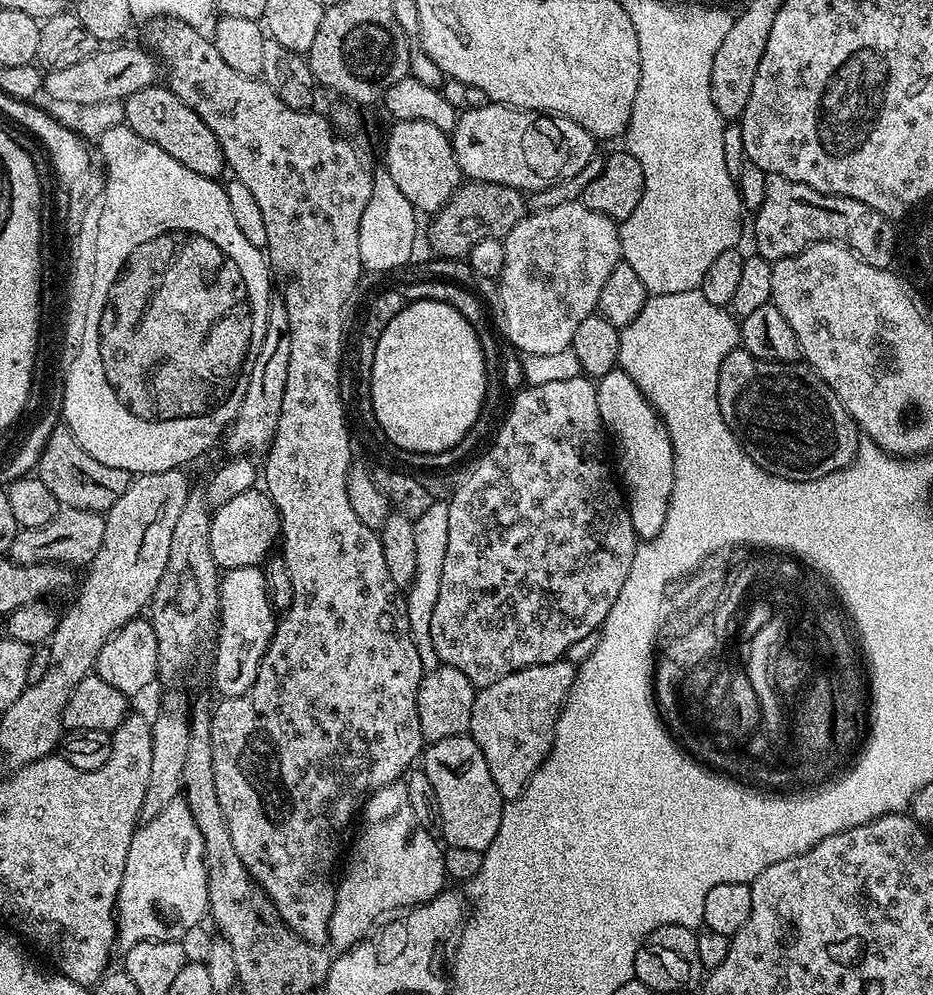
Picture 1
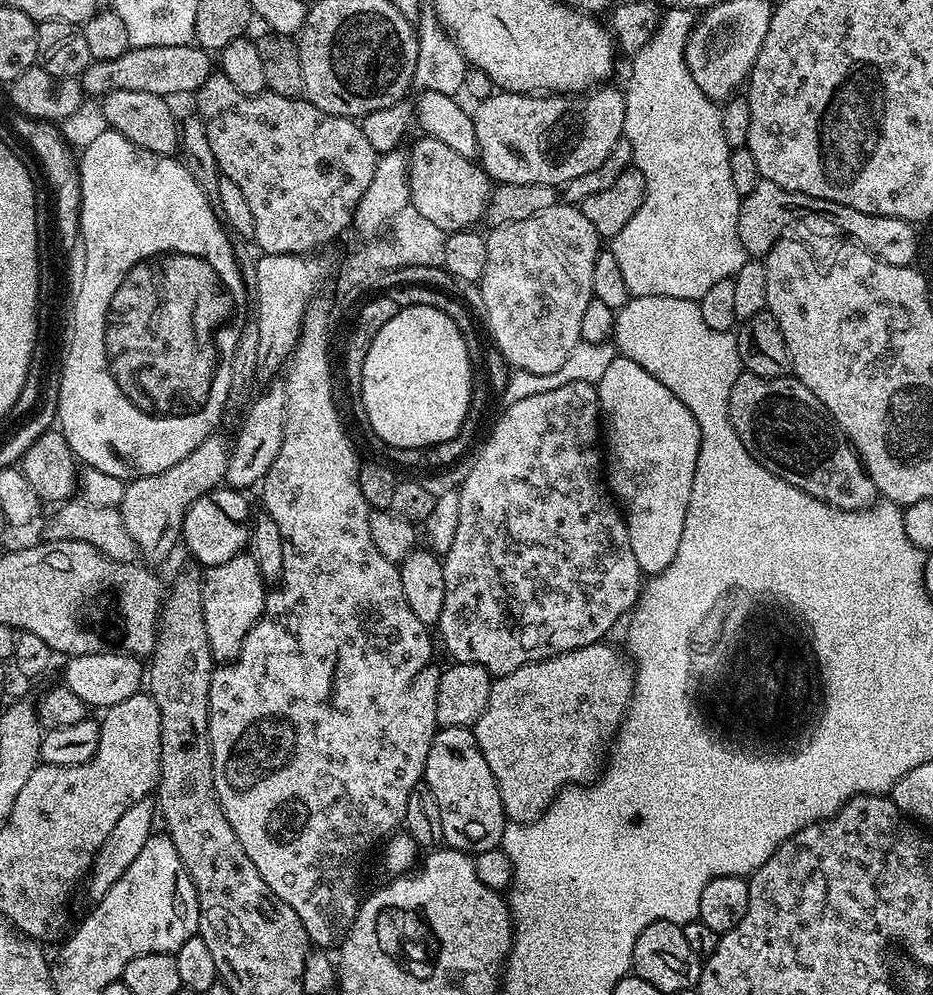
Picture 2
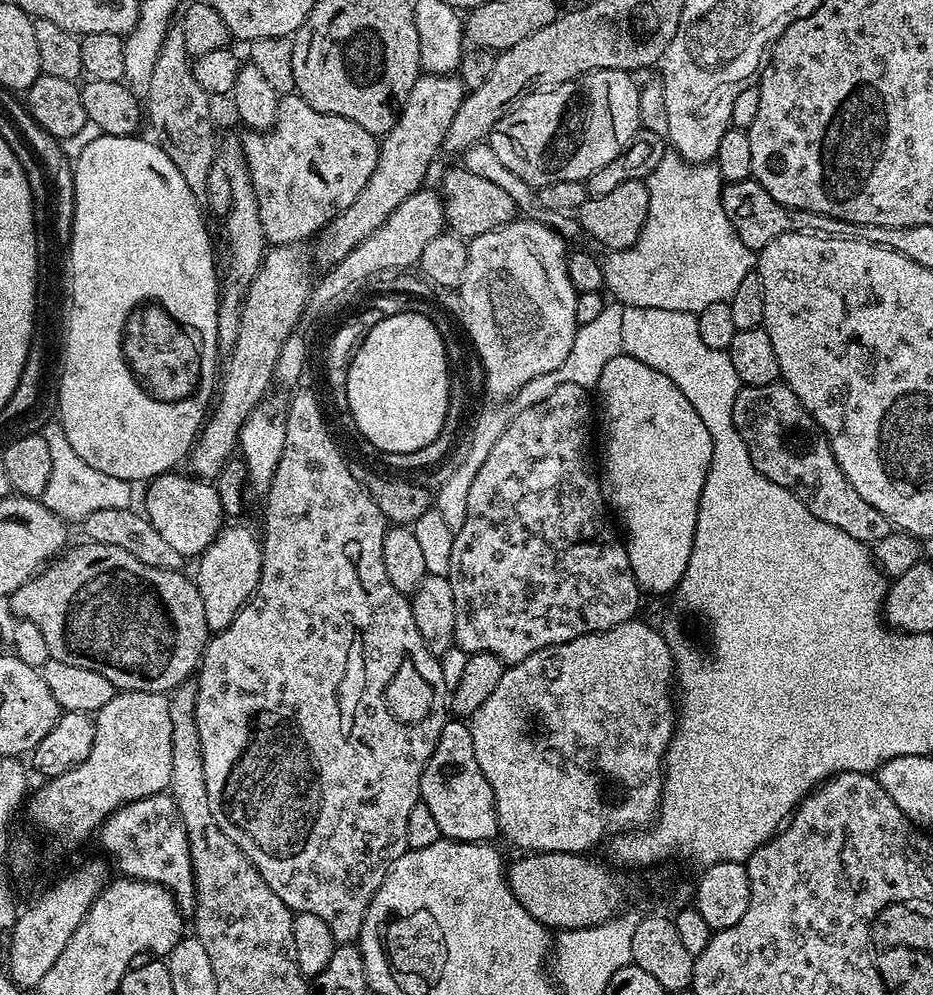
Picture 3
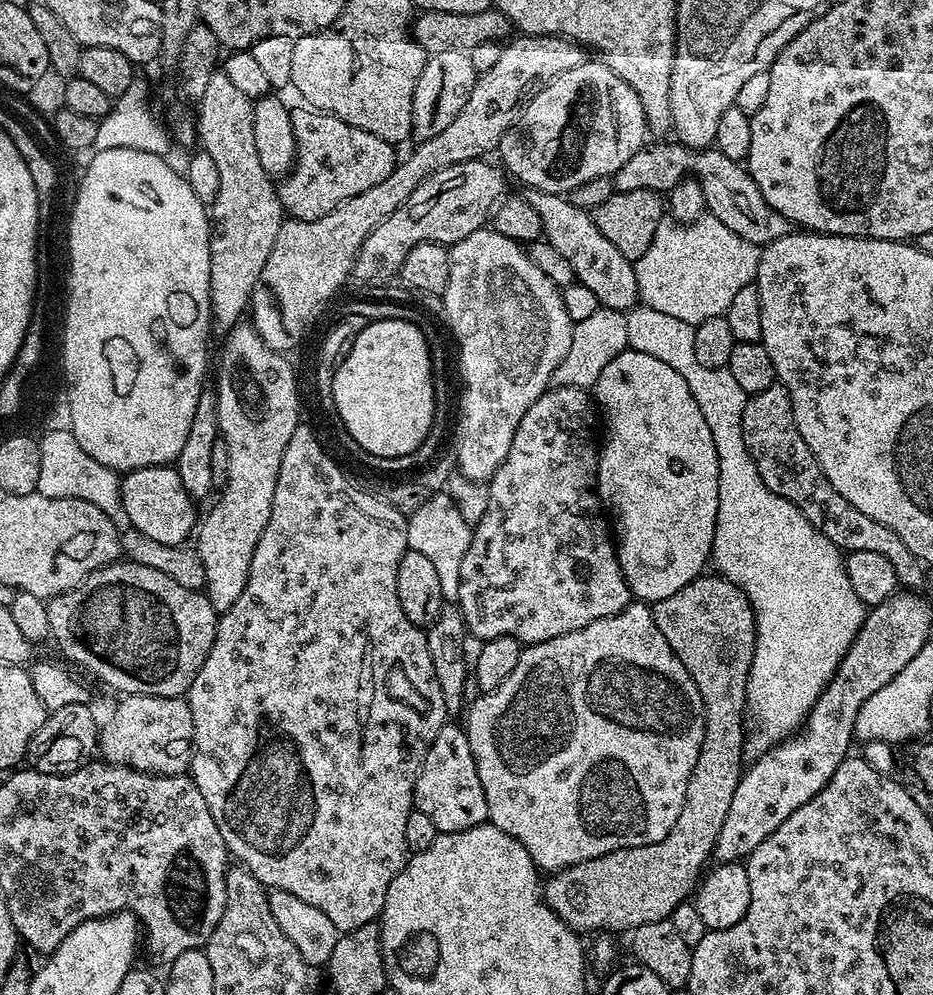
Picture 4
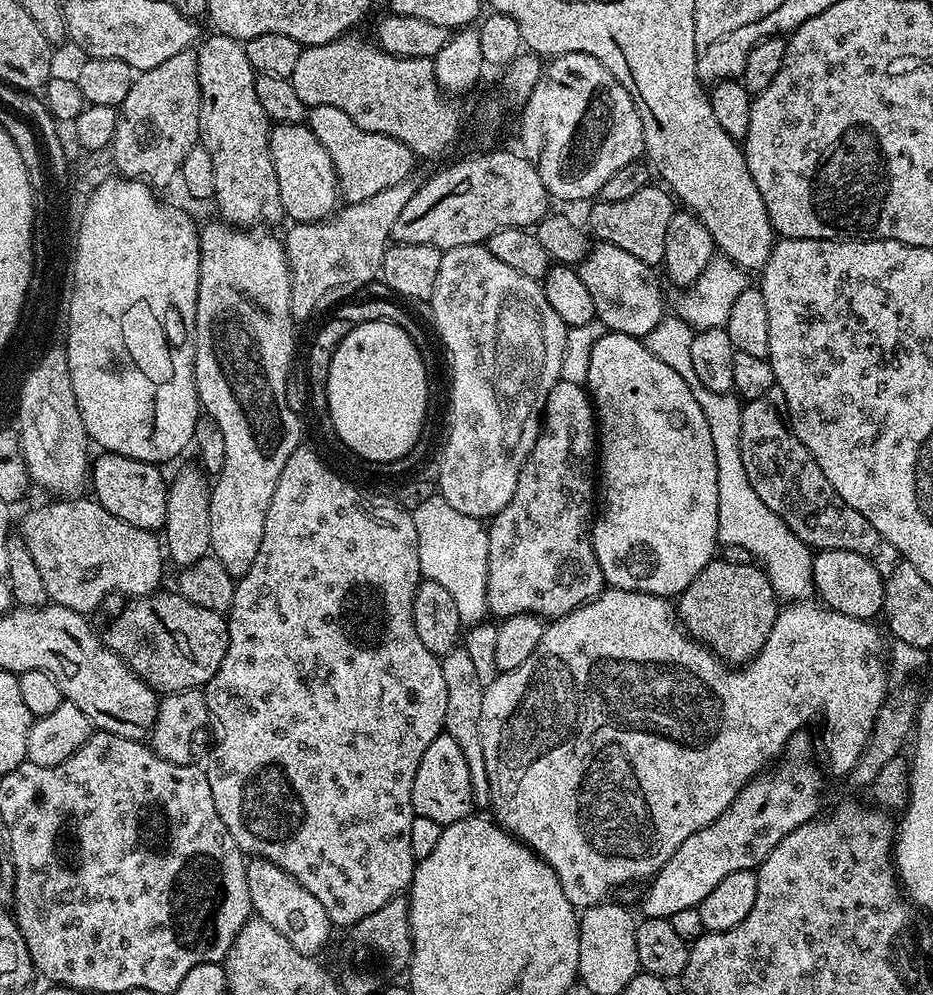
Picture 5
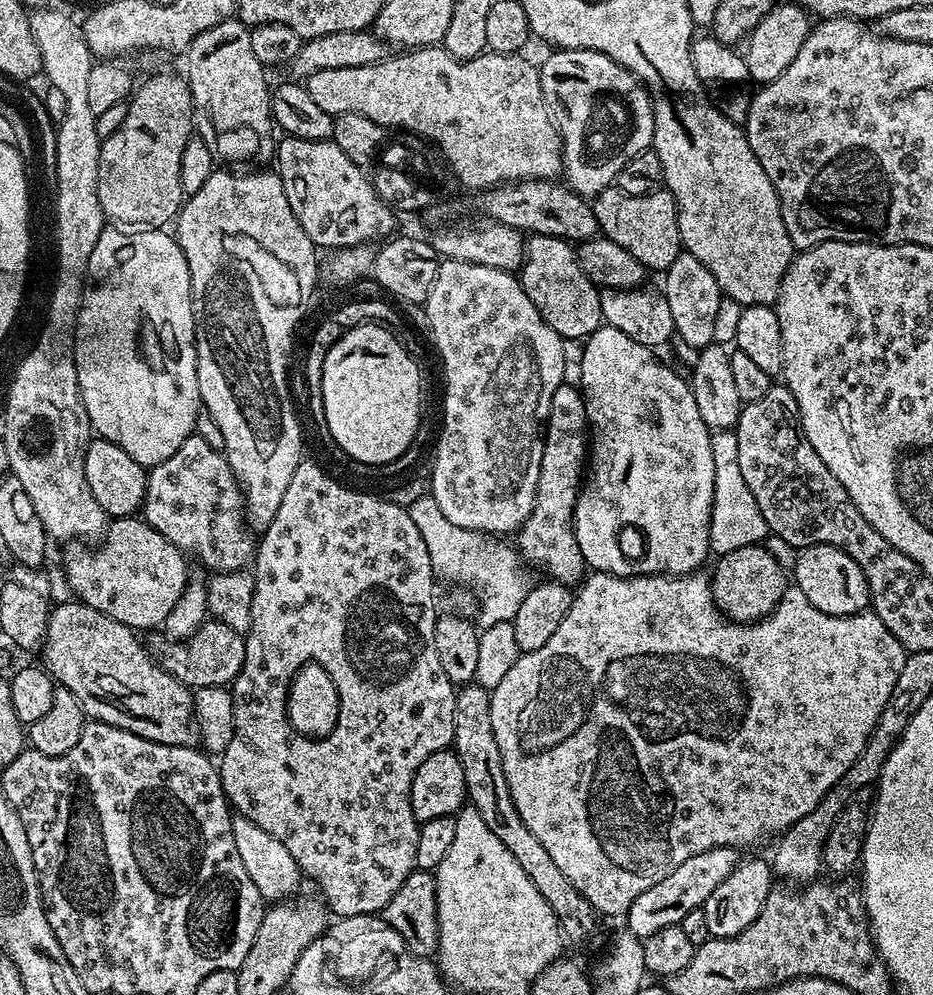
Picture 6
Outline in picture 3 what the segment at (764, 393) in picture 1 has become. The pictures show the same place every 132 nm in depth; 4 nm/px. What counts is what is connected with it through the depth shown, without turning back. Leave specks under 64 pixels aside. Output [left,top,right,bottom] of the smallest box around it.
[734,384,894,546]

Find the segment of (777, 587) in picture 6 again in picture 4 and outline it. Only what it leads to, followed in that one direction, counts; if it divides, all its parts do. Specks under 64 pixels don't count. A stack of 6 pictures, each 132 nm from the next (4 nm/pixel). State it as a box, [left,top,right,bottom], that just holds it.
[543,574,756,934]

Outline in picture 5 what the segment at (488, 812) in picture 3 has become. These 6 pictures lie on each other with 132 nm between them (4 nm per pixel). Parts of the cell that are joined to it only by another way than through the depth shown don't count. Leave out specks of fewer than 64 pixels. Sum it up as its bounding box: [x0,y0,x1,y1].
[412,734,473,826]

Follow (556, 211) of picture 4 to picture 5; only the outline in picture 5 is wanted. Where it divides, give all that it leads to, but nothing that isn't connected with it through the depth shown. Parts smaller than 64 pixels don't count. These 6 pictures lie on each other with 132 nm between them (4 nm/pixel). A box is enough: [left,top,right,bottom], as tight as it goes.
[578,243,666,338]

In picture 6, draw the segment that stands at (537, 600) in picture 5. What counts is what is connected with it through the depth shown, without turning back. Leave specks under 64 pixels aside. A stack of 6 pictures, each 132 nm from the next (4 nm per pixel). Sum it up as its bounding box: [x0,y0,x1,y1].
[518,383,590,586]

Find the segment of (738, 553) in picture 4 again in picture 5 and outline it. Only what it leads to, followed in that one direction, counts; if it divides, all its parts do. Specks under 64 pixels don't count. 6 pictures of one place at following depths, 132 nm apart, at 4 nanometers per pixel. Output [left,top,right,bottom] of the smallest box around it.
[642,314,814,601]

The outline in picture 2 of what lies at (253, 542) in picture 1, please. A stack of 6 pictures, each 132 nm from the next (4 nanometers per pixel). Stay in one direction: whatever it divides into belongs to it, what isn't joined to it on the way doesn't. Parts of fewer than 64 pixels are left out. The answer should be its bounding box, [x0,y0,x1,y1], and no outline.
[182,486,250,569]

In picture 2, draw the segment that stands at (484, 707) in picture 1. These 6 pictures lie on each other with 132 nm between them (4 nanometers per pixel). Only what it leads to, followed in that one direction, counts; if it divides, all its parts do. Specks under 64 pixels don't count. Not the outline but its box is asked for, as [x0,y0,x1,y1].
[474,642,635,824]

